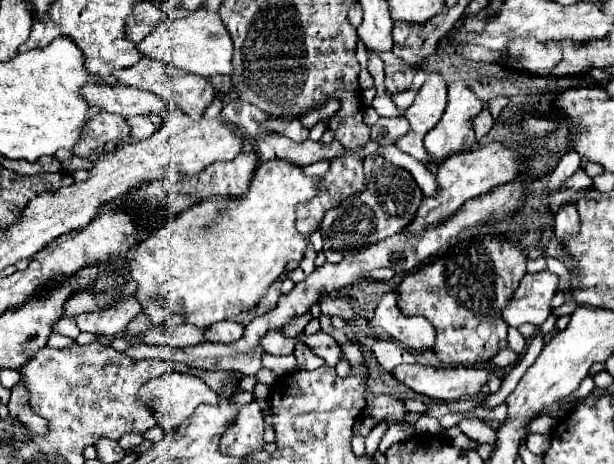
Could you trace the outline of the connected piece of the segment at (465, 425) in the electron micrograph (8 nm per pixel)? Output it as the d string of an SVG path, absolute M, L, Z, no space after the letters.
M465 419L457 425L470 439L478 443L493 445L497 439L497 431L477 419Z

